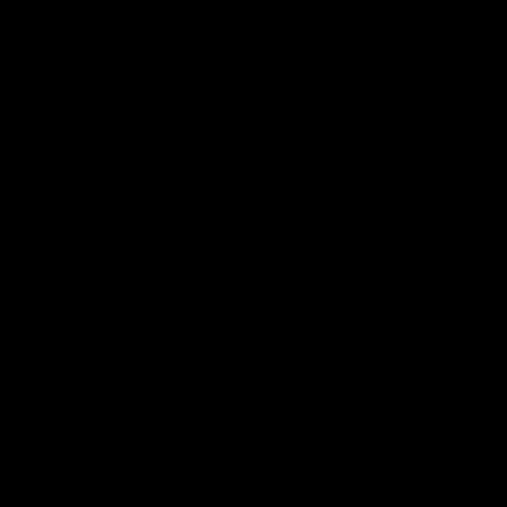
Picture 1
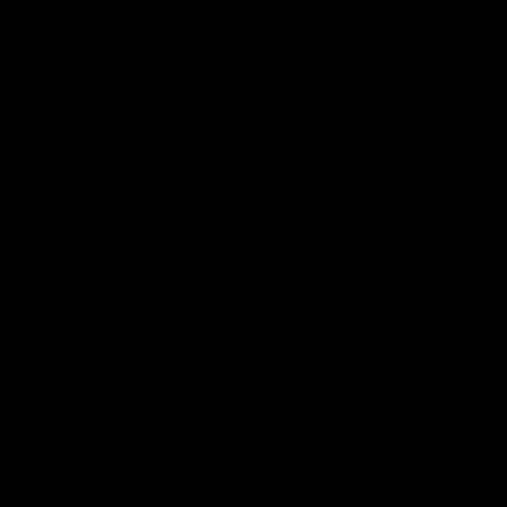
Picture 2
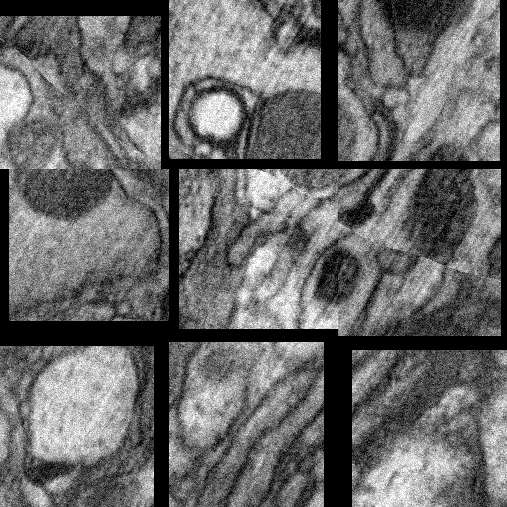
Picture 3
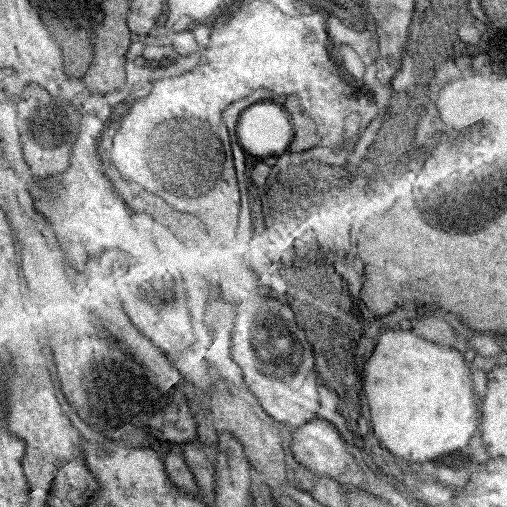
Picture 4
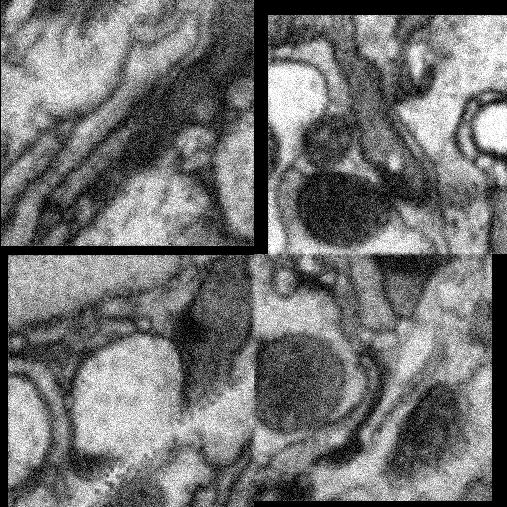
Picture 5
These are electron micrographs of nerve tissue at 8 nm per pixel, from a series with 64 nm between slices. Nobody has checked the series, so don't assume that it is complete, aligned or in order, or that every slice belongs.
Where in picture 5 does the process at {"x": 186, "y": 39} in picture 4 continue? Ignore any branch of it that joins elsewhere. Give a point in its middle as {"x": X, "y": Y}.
{"x": 283, "y": 283}

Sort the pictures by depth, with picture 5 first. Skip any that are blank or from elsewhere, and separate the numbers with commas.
5, 3, 4

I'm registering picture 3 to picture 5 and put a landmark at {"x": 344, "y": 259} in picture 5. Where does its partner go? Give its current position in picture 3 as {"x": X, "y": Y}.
{"x": 355, "y": 17}

